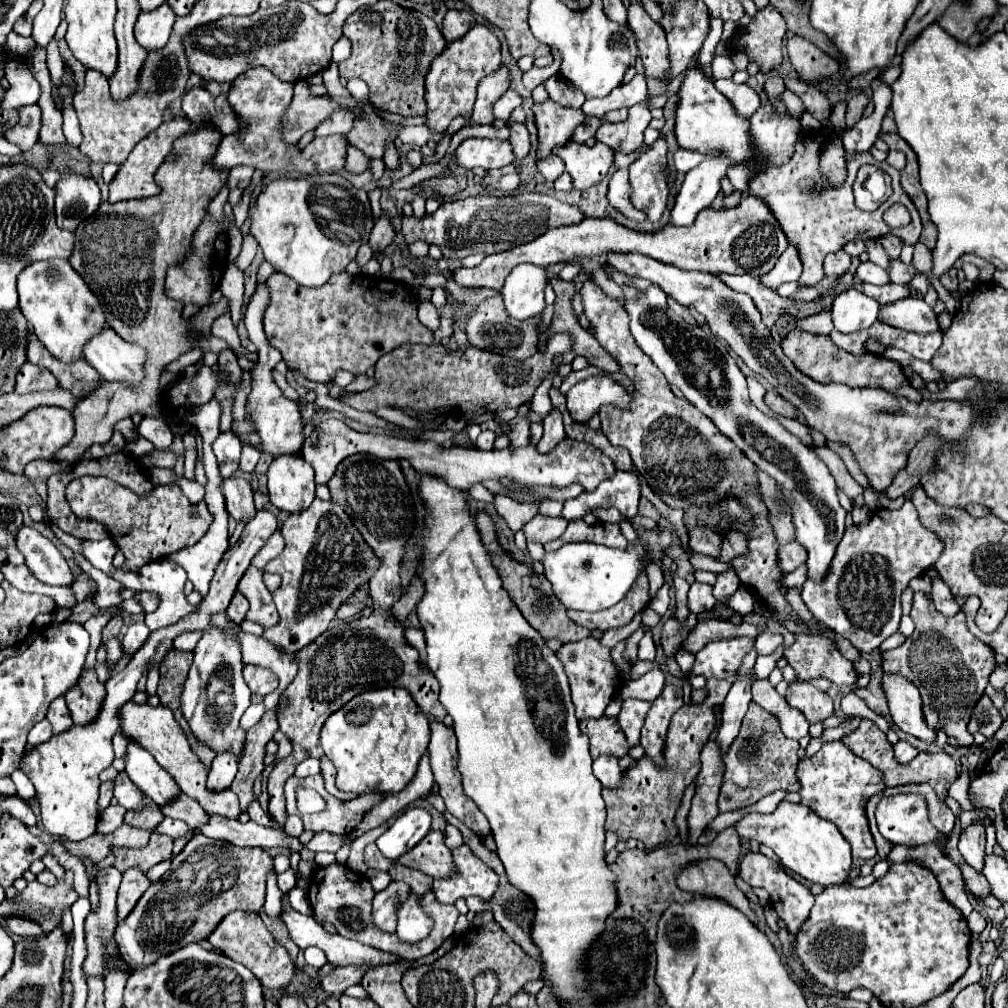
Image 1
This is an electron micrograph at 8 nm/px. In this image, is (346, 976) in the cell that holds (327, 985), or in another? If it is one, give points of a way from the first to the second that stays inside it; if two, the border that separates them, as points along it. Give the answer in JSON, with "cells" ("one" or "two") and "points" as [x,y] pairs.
{"cells":"one","points":[[338,980]]}

